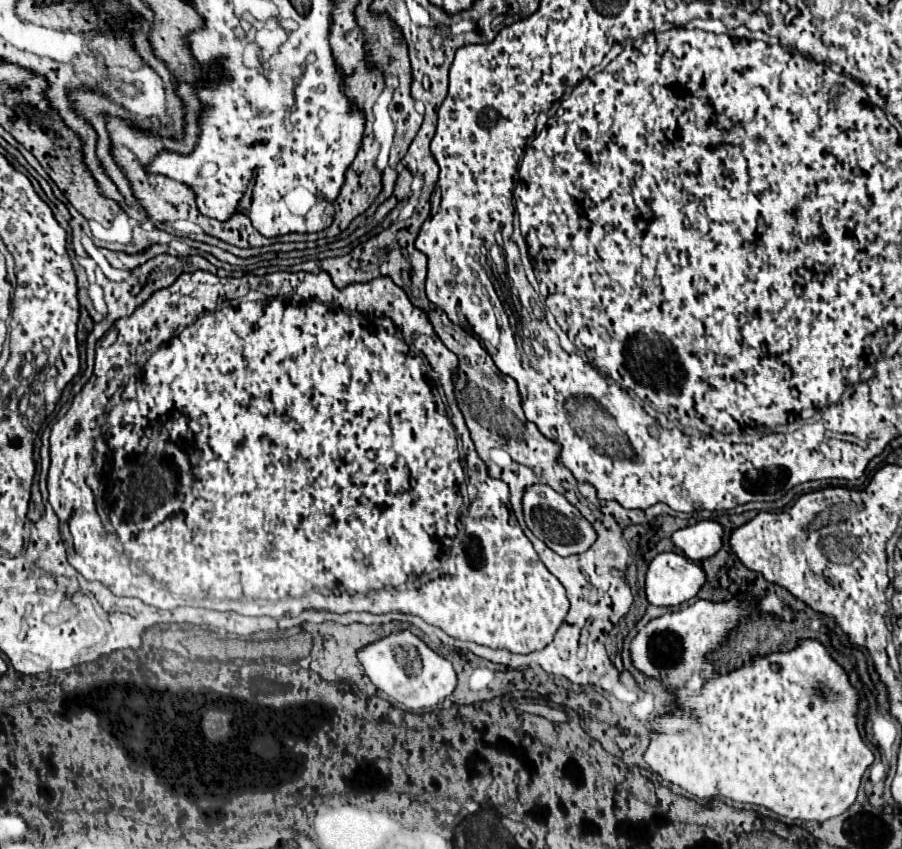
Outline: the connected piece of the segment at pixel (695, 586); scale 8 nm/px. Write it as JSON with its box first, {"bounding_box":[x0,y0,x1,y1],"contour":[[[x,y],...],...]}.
{"bounding_box":[646,553,706,607],"contour":[[[658,553],[646,571],[646,599],[652,605],[674,607],[696,597],[706,581],[704,571],[680,553]]]}

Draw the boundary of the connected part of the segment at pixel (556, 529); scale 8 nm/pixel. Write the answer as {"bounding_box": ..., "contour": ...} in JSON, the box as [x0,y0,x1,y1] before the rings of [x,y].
{"bounding_box":[522,483,596,557],"contour":[[[536,483],[536,485],[530,485],[530,487],[524,489],[524,495],[522,495],[522,513],[524,513],[528,529],[538,539],[542,539],[552,551],[556,551],[562,557],[584,553],[594,543],[594,539],[596,539],[596,531],[580,515],[580,511],[574,505],[570,505],[562,493],[554,491],[548,485]]]}

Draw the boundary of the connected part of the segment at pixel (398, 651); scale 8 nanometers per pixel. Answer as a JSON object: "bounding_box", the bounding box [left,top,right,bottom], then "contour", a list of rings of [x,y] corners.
{"bounding_box":[358,629,456,711],"contour":[[[408,629],[392,631],[390,635],[364,645],[364,649],[358,649],[358,661],[380,691],[412,711],[436,705],[456,687],[456,671],[452,663],[436,655],[418,635]]]}

